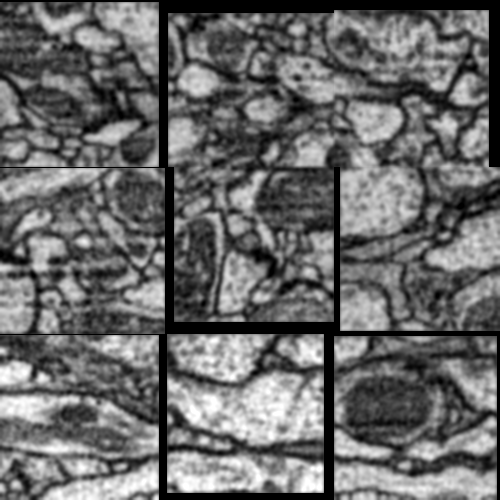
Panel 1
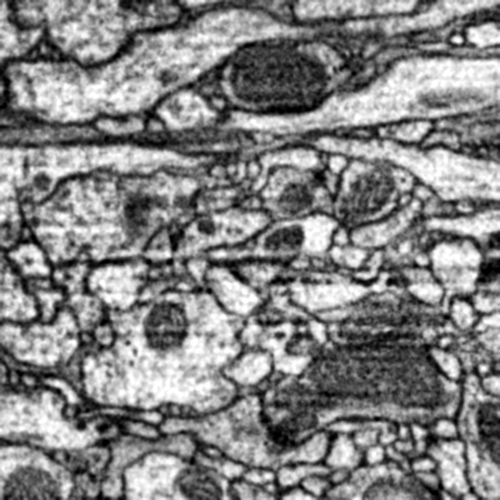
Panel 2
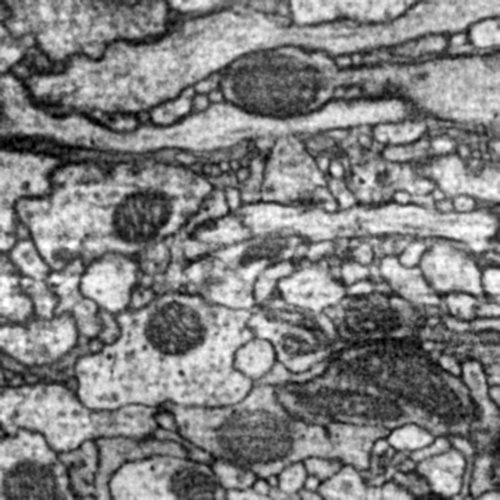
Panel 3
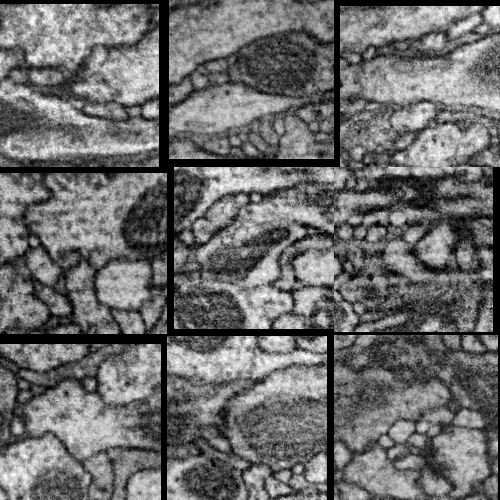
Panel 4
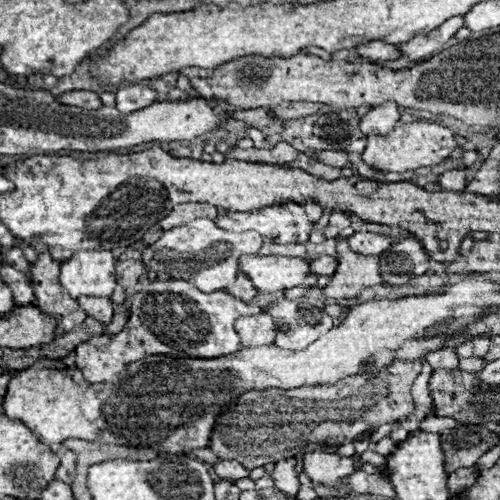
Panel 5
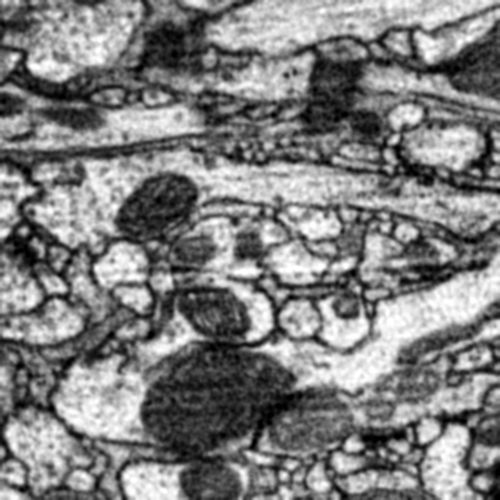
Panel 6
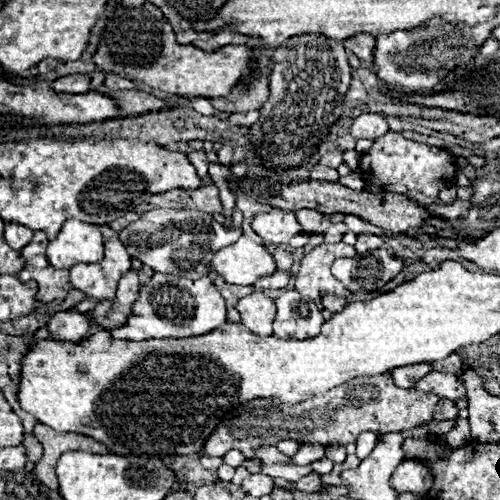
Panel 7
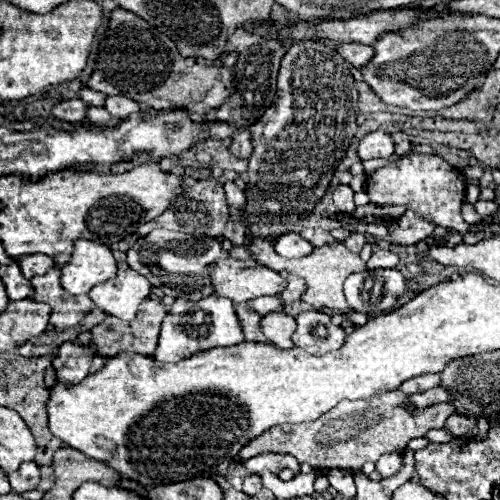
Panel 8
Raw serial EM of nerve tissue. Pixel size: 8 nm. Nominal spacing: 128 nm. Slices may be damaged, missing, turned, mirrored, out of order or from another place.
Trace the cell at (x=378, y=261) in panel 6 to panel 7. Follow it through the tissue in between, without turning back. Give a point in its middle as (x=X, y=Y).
(x=315, y=279)

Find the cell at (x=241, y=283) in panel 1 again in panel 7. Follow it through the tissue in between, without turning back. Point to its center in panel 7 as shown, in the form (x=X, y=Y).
(x=369, y=484)

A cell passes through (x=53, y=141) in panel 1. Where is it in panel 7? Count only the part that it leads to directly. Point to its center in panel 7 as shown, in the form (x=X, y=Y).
(x=258, y=485)

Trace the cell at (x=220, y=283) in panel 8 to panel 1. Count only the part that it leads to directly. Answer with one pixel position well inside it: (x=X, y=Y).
(x=175, y=136)

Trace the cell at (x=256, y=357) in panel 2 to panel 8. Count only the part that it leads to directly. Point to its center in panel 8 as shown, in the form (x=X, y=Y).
(x=279, y=326)

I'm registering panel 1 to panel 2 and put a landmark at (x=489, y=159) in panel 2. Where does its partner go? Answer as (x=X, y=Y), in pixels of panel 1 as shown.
(x=9, y=498)

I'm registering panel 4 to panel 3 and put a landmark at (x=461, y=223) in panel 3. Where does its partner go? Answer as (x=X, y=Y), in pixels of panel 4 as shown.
(x=468, y=194)

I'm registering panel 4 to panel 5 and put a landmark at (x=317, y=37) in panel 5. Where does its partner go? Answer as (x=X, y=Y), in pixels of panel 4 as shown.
(x=346, y=39)

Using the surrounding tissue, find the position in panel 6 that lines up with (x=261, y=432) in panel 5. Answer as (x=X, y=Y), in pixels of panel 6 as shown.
(x=300, y=426)

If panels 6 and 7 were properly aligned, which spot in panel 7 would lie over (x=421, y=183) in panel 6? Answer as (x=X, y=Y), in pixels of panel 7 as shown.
(x=386, y=193)

